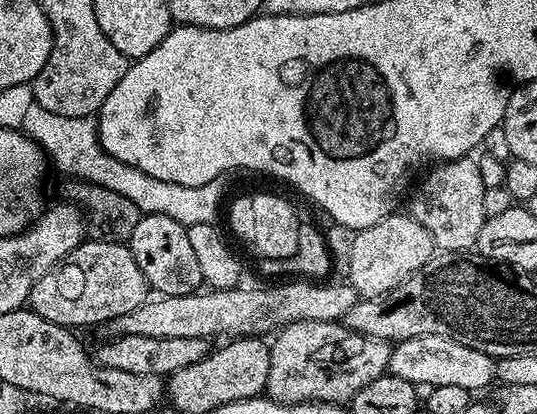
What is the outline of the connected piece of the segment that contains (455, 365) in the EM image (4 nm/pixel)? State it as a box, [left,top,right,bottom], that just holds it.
[388,336,495,392]

